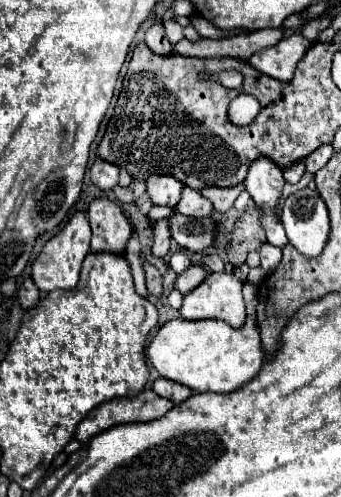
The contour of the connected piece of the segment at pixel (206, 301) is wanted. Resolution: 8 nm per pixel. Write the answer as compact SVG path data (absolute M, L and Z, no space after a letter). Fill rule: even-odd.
M209 273L199 289L185 295L181 315L189 321L219 319L229 323L233 329L241 329L247 317L241 279L233 273Z

